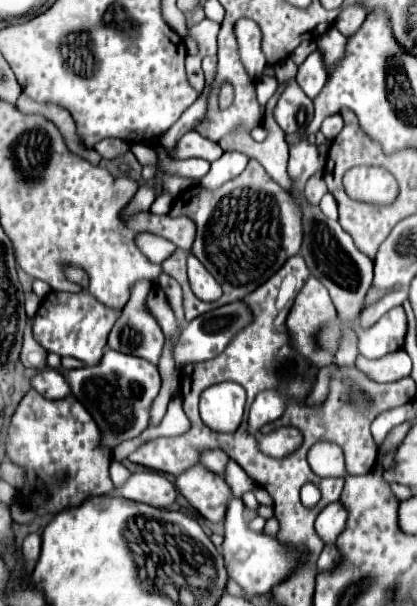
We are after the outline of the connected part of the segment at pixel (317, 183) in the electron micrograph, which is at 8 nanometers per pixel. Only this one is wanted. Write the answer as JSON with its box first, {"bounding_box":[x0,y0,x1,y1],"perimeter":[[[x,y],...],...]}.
{"bounding_box":[305,173,328,205],"perimeter":[[[317,173],[313,175],[309,181],[306,183],[305,196],[309,203],[313,205],[319,205],[324,194],[328,192],[326,183],[323,178],[322,173]]]}

